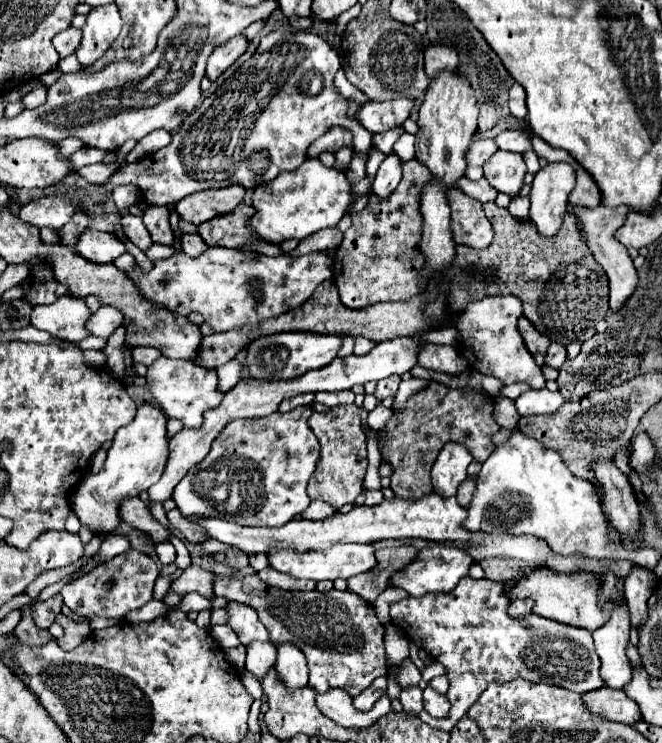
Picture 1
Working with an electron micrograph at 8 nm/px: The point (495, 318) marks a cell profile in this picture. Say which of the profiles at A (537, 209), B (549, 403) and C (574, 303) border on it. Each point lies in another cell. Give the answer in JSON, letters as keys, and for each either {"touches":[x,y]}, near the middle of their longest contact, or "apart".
{"A":"apart","B":{"touches":[537,389]},"C":{"touches":[494,295]}}

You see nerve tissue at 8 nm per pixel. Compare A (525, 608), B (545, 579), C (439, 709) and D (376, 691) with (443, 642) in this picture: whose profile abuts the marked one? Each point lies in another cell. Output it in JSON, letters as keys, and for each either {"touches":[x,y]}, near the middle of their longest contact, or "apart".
{"A":{"touches":[516,617]},"B":{"touches":[562,623]},"C":{"touches":[440,718]},"D":"apart"}

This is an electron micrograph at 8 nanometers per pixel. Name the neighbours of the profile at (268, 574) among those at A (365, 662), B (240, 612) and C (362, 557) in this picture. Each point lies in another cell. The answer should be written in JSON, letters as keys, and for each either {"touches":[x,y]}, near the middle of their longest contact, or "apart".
{"A":{"touches":[282,588]},"B":"apart","C":{"touches":[290,574]}}

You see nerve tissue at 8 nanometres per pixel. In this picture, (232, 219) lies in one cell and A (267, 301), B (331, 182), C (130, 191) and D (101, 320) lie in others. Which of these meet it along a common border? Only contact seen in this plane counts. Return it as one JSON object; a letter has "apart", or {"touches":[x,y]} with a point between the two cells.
{"A":{"touches":[223,246]},"B":{"touches":[248,221]},"C":"apart","D":"apart"}

